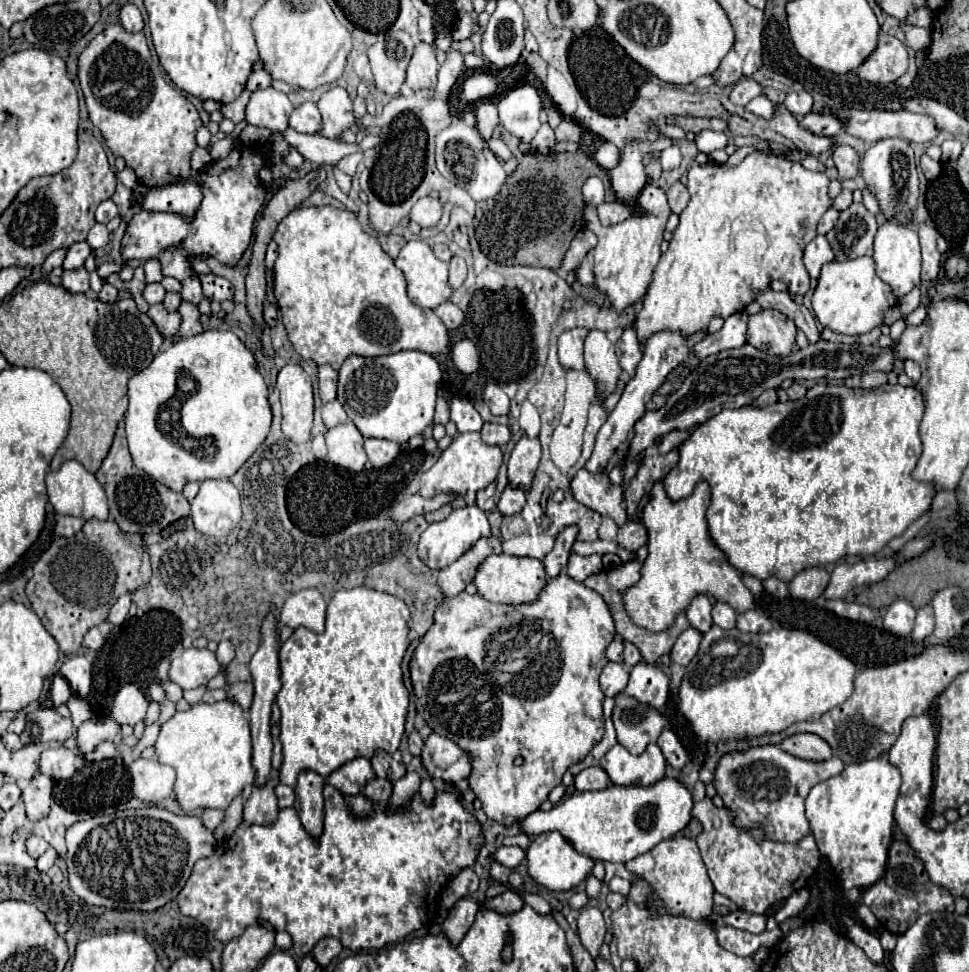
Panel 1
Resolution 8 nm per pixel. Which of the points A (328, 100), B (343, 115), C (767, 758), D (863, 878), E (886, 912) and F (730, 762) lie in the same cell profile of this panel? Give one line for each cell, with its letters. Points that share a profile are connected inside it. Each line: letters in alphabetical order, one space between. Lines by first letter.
A B
C F
D
E

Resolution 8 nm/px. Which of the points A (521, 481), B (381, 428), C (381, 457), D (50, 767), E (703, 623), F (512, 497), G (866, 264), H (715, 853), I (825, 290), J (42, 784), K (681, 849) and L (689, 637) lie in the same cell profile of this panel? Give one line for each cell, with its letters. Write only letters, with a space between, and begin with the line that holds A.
A
B
C
D
E
F
G I
H
J
K
L

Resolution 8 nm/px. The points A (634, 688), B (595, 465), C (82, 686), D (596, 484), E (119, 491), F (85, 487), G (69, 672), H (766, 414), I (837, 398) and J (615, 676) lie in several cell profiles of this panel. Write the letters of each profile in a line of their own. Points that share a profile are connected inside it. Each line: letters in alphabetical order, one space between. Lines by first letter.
A
B
C G
D
E
F
H I
J

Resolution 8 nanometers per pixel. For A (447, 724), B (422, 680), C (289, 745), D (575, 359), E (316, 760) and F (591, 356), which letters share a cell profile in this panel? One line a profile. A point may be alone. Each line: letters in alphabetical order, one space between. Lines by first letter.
A B
C E
D
F

